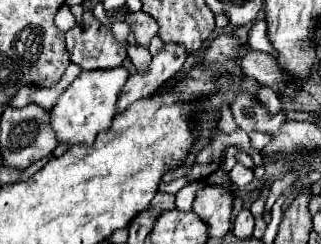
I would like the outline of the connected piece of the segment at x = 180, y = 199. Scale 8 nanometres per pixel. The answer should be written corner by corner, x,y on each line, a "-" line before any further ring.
197,182
197,184
187,184
185,188
181,188
179,192
177,192
177,208
181,210
181,212
189,212
191,210
191,204
193,204
193,200
195,200
195,194
199,192
199,190
203,190
205,186
209,186
207,182

